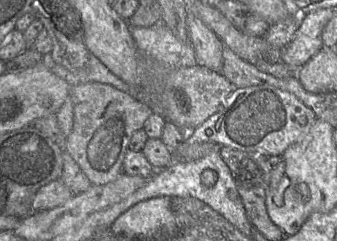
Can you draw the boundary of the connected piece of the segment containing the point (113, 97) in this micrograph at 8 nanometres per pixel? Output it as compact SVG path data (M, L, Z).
M96 81L73 84L73 127L64 150L74 159L92 185L116 180L123 173L123 161L134 131L143 128L153 113L145 103L109 84Z

